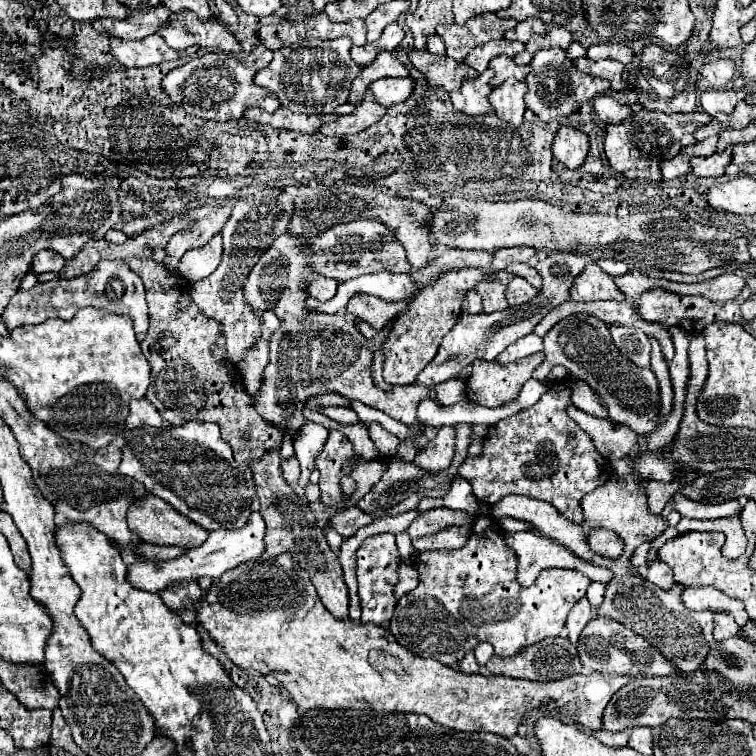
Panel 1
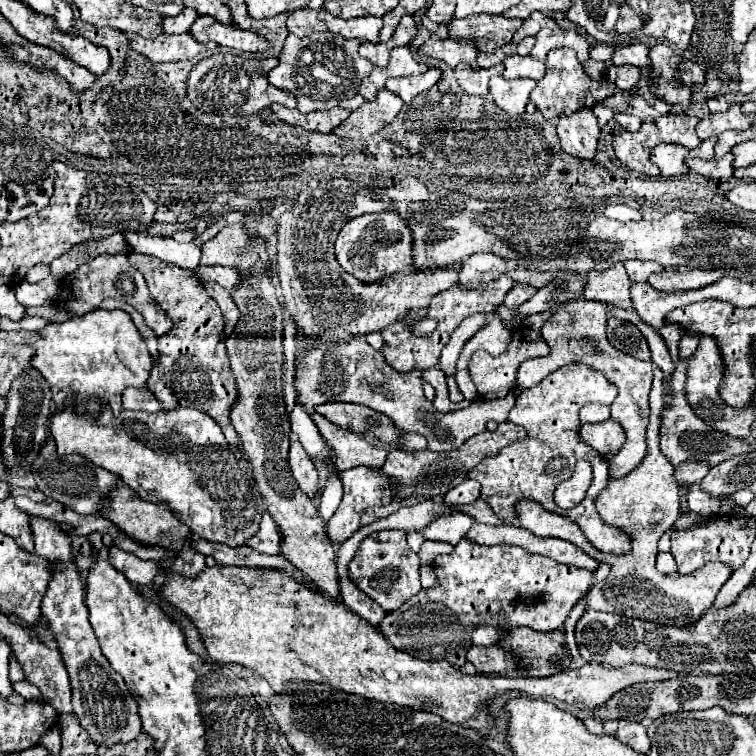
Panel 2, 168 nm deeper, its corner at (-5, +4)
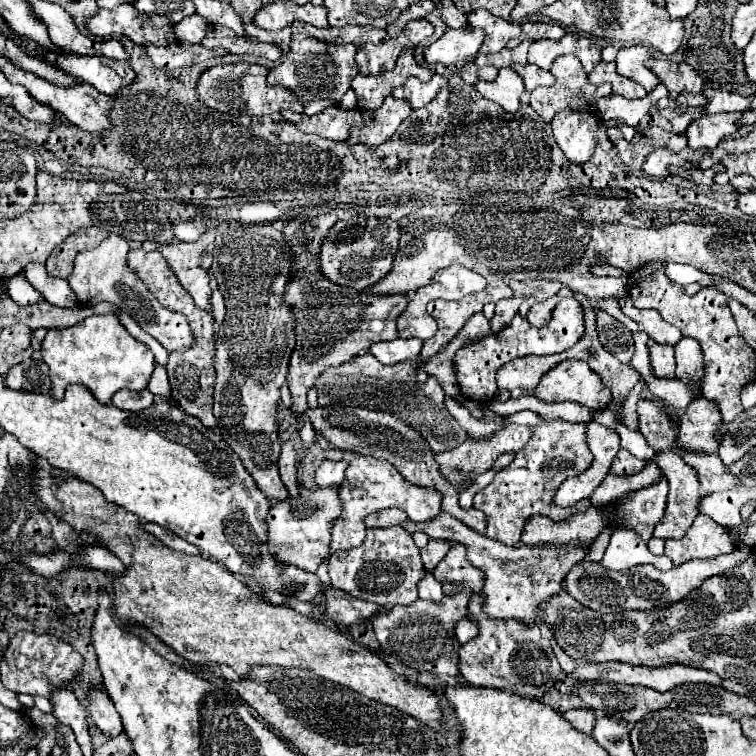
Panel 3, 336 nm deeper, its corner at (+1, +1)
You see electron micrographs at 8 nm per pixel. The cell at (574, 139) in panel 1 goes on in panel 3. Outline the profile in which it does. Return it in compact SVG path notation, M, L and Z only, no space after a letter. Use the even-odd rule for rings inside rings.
M564 108L564 112L558 112L550 124L556 144L566 158L576 164L588 162L599 142L608 139L602 120L592 112Z

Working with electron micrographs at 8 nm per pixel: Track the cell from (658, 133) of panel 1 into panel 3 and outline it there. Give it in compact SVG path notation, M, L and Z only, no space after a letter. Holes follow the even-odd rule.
M656 126L638 130L630 142L626 142L622 138L622 132L618 128L608 128L608 138L616 146L622 162L628 164L632 170L642 168L644 158L656 148L670 148L670 150L686 148L686 136L666 132L666 130L660 130Z

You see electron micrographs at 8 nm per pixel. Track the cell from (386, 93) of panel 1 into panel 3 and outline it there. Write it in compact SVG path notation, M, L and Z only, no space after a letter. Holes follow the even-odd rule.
M432 76L430 82L420 82L416 78L410 78L410 80L406 80L404 86L394 90L394 96L408 100L412 104L412 108L422 108L430 100L434 100L434 96L440 92L440 88L444 84L446 84L444 76Z

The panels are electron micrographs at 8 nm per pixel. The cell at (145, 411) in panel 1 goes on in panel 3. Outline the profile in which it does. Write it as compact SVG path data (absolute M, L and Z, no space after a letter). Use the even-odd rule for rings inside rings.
M118 390L114 396L112 396L112 404L120 410L132 410L132 412L138 412L138 410L144 410L148 408L150 404L154 402L154 396L150 390L144 390L144 392L130 392L130 390Z

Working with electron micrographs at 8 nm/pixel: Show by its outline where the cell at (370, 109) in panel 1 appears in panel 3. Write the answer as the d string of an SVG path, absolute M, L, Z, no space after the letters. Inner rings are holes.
M388 96L380 110L376 110L375 118L370 124L364 122L362 128L352 128L350 138L346 140L348 144L368 144L368 146L378 146L386 142L396 128L406 120L412 112L412 106L406 100L398 100L394 96Z

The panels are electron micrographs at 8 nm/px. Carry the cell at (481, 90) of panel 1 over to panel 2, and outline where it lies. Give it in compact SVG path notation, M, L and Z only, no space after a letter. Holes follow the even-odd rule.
M498 64L489 69L472 69L468 65L460 65L454 69L456 71L456 79L460 83L460 87L464 89L464 93L470 95L488 95L488 81L493 75L501 76L504 71L504 66Z

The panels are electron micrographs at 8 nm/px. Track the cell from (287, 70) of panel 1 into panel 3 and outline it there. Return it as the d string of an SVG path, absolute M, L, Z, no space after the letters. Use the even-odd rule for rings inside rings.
M296 34L296 36L292 36L290 52L282 60L282 64L278 64L276 68L270 70L268 82L282 84L282 86L290 88L292 92L296 92L304 102L304 108L306 108L304 112L308 116L314 116L314 114L322 112L324 108L338 104L342 100L344 92L350 88L350 82L358 74L354 54L356 54L354 44L340 44L340 46L326 44L326 42L320 42L318 38Z

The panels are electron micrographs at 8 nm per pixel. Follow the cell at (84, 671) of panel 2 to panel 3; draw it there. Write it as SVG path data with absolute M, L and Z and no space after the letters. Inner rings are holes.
M94 686L94 688L90 688L88 700L90 700L90 706L88 706L90 708L90 720L108 738L118 736L122 732L122 722L120 722L118 712L114 710L114 704L112 704L110 696L104 690Z

